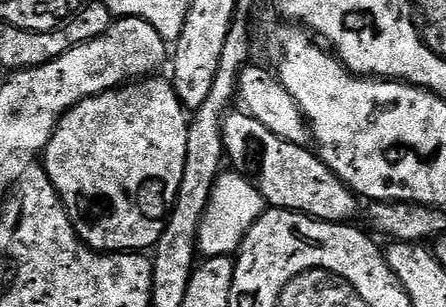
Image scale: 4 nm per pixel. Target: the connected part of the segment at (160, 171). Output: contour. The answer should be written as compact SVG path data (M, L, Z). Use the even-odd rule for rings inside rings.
M148 77L132 81L122 87L115 88L114 91L94 95L77 105L73 105L73 109L69 109L61 117L61 121L57 125L46 151L41 156L42 166L47 168L49 181L53 181L53 185L65 205L65 209L73 221L75 232L79 234L79 240L95 251L104 253L146 252L148 249L154 248L155 242L159 240L161 233L165 229L168 217L171 216L171 210L177 197L177 189L181 186L181 173L185 173L185 141L187 140L189 115L183 106L183 102L177 97L175 87L172 85L170 78L159 78Z

